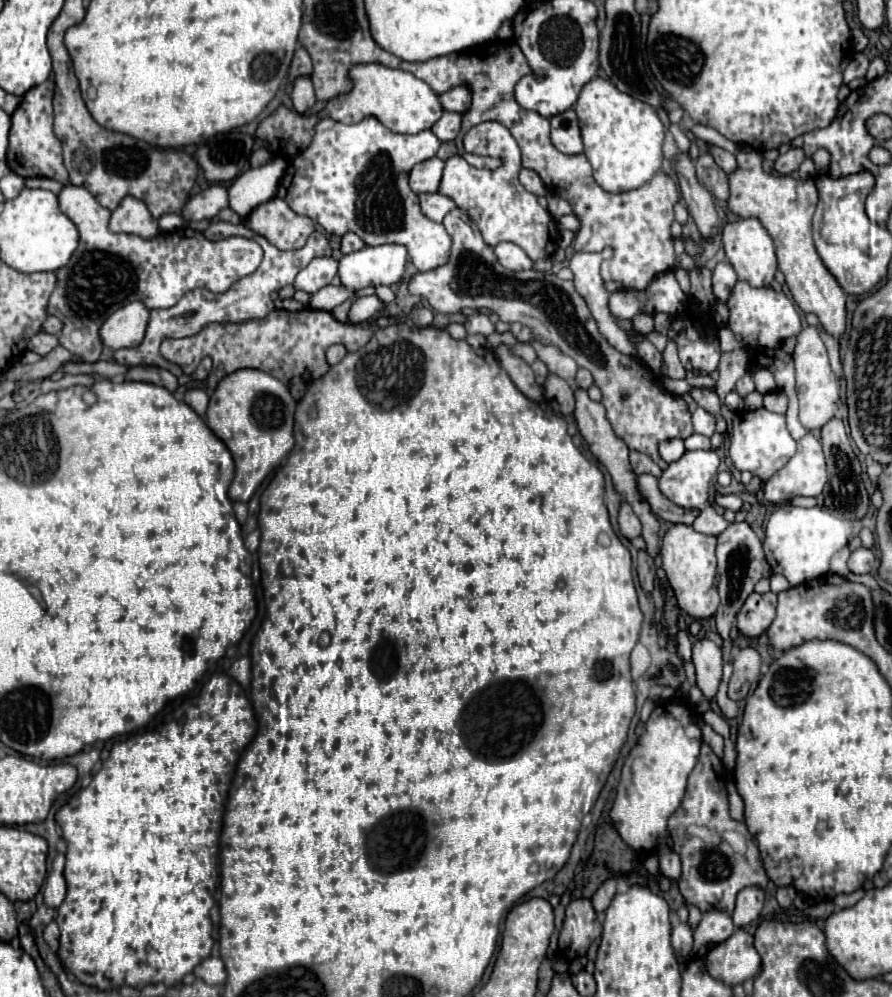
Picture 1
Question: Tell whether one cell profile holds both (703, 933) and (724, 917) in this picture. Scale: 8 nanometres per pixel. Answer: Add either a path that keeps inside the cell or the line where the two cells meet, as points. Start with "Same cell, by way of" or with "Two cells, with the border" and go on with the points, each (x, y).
Same cell, by way of (717, 931)

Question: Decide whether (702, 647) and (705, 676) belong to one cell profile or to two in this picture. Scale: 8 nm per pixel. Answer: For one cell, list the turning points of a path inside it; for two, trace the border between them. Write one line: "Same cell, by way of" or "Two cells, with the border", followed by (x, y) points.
Same cell, by way of (700, 662)

